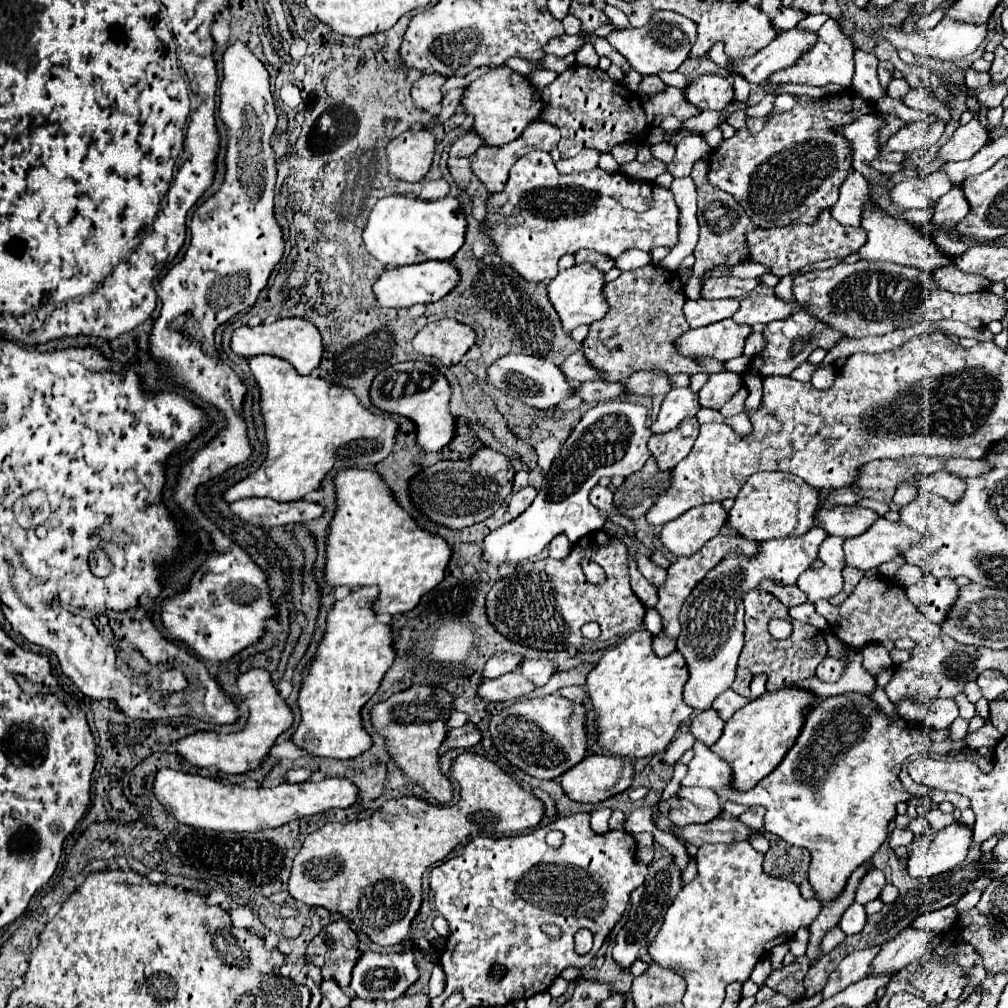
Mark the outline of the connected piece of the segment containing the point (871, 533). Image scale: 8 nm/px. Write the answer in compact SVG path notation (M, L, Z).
M878 518L864 534L844 540L844 562L850 568L868 570L890 562L894 556L904 554L910 544L918 544L922 534L898 524Z

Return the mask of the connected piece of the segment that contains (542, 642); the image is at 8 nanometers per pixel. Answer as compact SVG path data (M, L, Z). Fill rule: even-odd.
M596 530L584 536L584 540L578 540L564 560L544 558L524 562L510 576L500 578L486 596L486 616L496 626L496 632L516 644L538 650L578 650L584 644L580 628L586 622L598 622L602 628L594 644L622 638L642 624L644 614L644 604L630 588L626 546L604 530ZM582 560L598 562L606 570L606 582L598 586L590 584L582 574Z

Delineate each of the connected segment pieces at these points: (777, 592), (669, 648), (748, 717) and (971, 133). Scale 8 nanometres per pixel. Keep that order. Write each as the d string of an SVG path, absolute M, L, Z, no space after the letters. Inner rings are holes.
M766 580L766 582L762 582L762 590L772 592L786 606L796 606L796 599L807 600L806 595L796 585L788 585L782 588L782 586L776 586L776 584L772 584L772 582Z
M661 631L653 638L652 649L656 656L663 658L676 650L676 640L668 638L664 631Z
M784 688L778 692L766 692L764 696L750 700L744 708L740 708L724 726L724 734L710 748L732 768L732 788L734 790L750 790L764 776L768 776L778 764L780 758L794 744L802 724L806 710L814 702L814 696L806 690Z
M980 106L971 110L974 117L966 126L960 126L954 136L938 150L936 160L940 162L956 162L956 160L968 160L972 158L988 140L990 132L980 126L979 111Z

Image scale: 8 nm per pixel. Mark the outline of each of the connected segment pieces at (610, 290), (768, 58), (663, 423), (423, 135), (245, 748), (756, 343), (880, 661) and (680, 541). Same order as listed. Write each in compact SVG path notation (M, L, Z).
M644 266L634 272L622 272L616 280L604 286L604 298L610 304L608 314L602 320L590 324L590 332L582 342L586 360L602 374L602 380L624 382L628 376L640 370L666 372L668 376L678 372L692 376L699 372L714 374L724 370L722 362L706 360L704 364L698 364L680 356L674 348L674 340L688 330L688 322L682 314L686 296L678 278L678 272L670 272L658 266Z
M792 28L788 32L780 32L772 44L762 48L760 52L748 58L730 58L724 54L722 44L716 44L710 50L710 58L722 68L730 68L742 74L750 84L762 84L776 70L792 66L802 52L806 52L816 42L816 32L804 32Z
M672 388L660 406L658 418L648 428L652 434L670 432L672 428L680 426L682 420L696 416L698 410L700 404L696 400L696 394L690 388Z
M428 130L404 132L386 146L388 174L402 182L420 182L430 170L436 138Z
M248 670L238 678L238 692L242 696L244 706L248 708L248 722L240 732L234 734L218 734L212 730L200 730L190 736L180 738L172 746L176 752L192 766L198 768L216 768L224 774L244 774L260 766L264 756L268 754L274 740L292 724L292 712L286 702L280 698L276 688L272 686L270 672L266 670Z
M752 332L746 339L743 354L752 358L758 354L764 346L765 342L763 335L761 333Z
M866 644L862 648L862 656L864 656L864 668L870 674L876 674L880 666L892 664L892 658L888 656L888 650L882 644Z
M702 504L688 510L684 516L662 526L660 542L674 556L690 556L698 552L710 538L718 536L726 524L726 510L718 504Z

